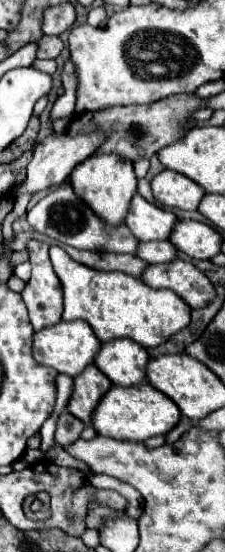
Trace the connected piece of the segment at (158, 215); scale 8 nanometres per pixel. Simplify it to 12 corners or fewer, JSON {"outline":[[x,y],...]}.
{"outline":[[135,194],[125,224],[141,242],[169,240],[177,216]]}

